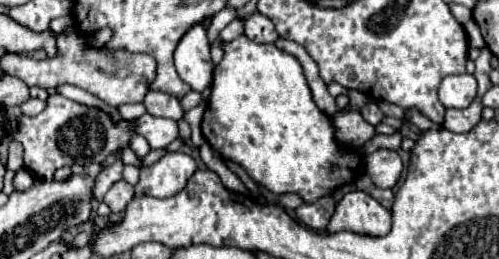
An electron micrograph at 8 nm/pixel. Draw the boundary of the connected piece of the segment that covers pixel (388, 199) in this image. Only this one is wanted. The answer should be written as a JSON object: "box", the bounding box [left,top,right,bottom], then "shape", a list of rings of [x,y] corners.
{"box":[367,183,395,209],"shape":[[[369,183],[367,191],[369,191],[375,199],[379,199],[379,203],[381,203],[385,209],[391,209],[391,205],[393,205],[393,197],[395,197],[391,189],[377,189],[373,183]]]}

